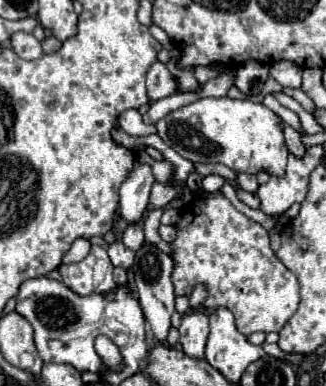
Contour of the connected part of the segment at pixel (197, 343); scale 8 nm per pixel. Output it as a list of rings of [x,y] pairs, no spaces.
[[[203,308],[199,310],[189,310],[179,326],[179,344],[181,350],[187,356],[193,358],[203,358],[205,354],[205,342],[209,336],[209,316]]]

